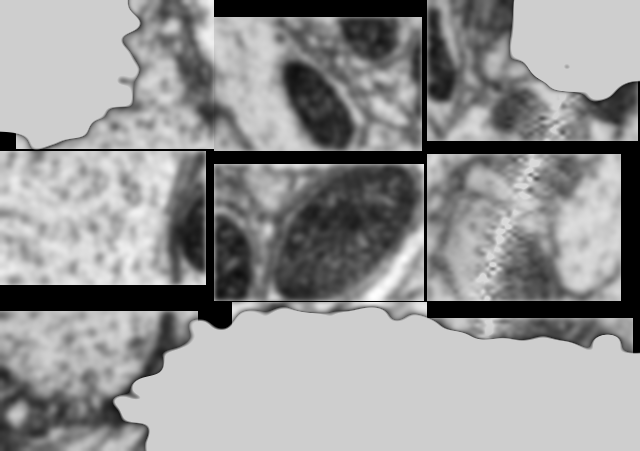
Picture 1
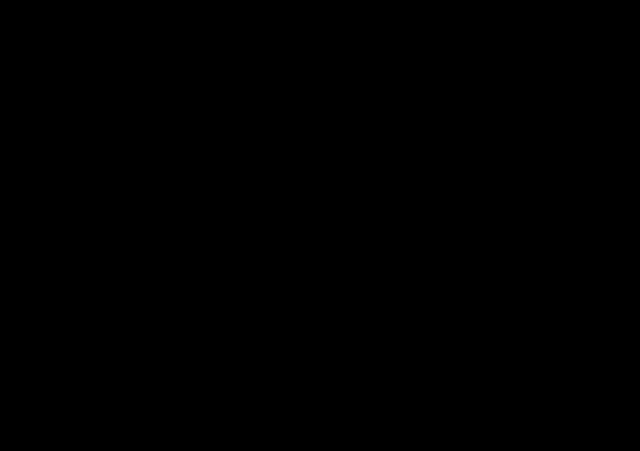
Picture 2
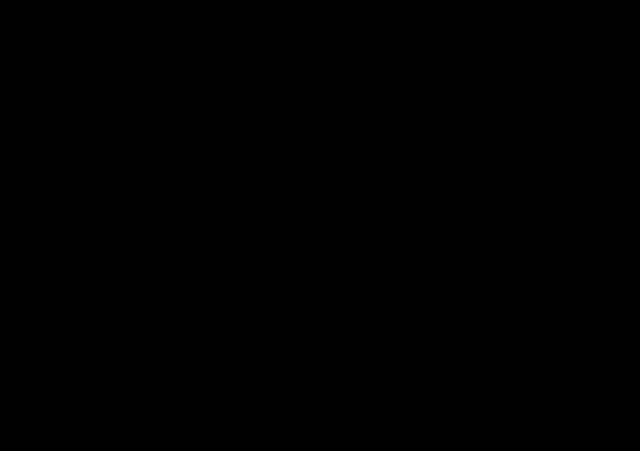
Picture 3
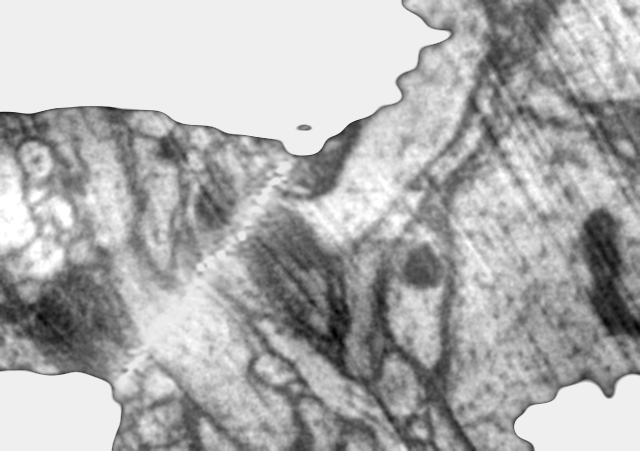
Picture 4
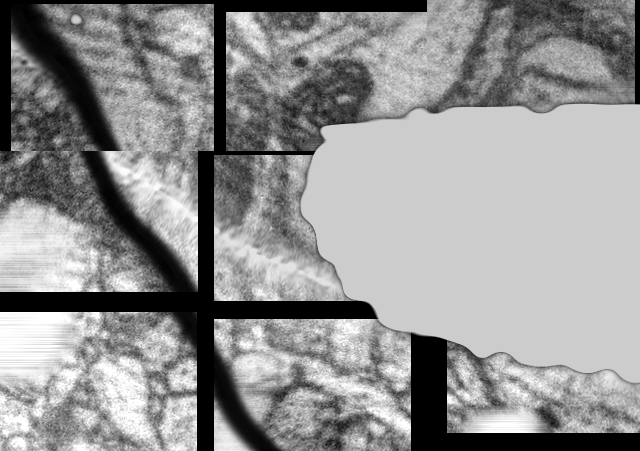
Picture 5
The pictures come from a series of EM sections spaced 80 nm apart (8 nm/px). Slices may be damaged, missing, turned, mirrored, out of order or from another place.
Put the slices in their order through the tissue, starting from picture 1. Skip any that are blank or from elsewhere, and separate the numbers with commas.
1, 4, 5

